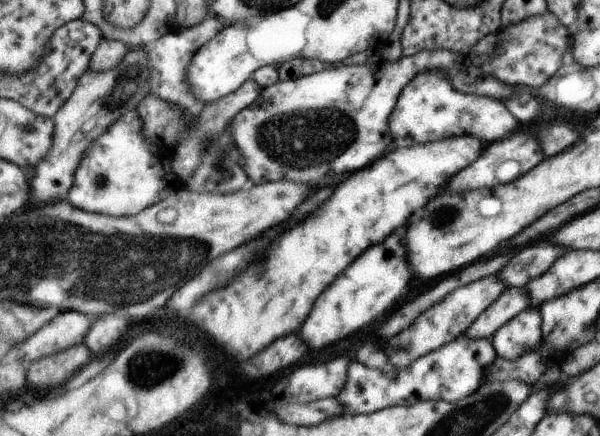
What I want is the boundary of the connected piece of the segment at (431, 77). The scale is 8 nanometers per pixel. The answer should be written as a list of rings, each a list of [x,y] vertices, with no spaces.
[[[438,70],[423,72],[408,83],[403,88],[403,99],[399,99],[399,111],[391,115],[391,135],[395,135],[397,147],[462,135],[475,136],[486,146],[511,135],[518,128],[519,123],[501,101],[489,96],[458,92]]]

